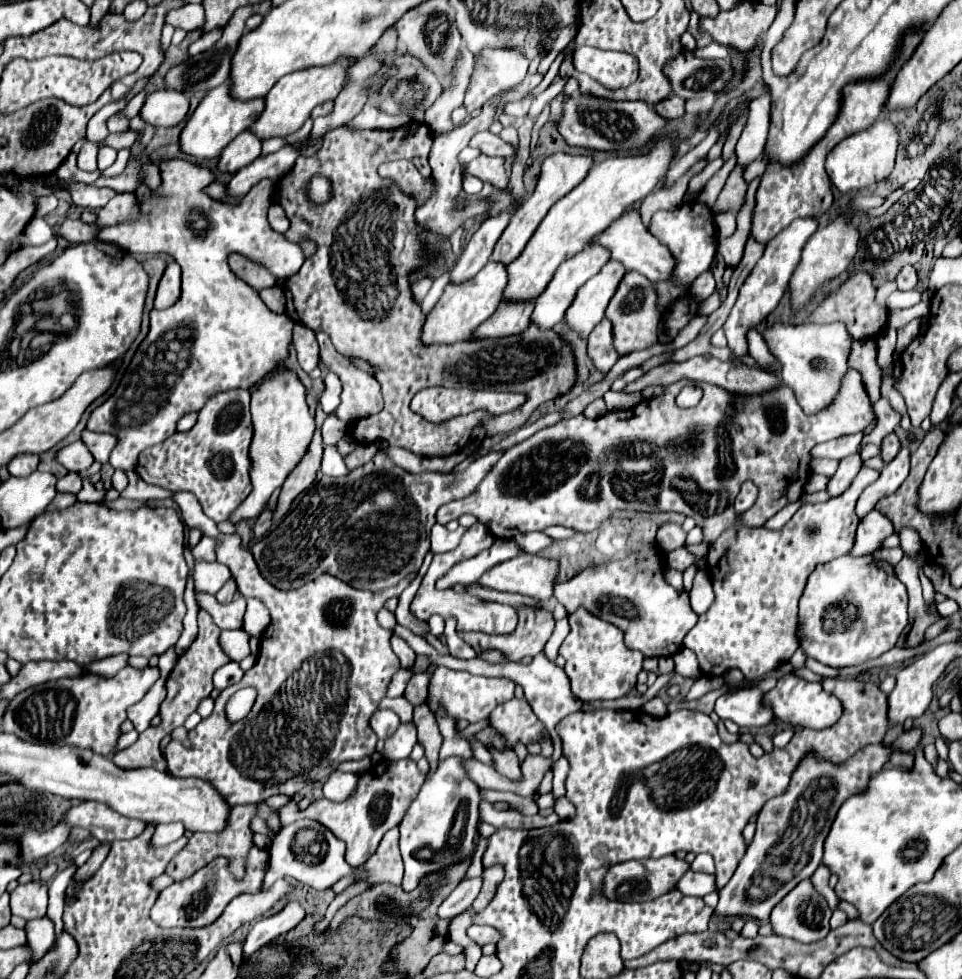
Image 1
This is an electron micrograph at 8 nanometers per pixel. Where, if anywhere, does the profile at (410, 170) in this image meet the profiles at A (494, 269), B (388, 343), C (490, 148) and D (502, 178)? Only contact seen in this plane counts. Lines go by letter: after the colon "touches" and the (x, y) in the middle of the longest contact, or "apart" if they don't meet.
A: apart
B: touches (394, 181)
C: apart
D: apart

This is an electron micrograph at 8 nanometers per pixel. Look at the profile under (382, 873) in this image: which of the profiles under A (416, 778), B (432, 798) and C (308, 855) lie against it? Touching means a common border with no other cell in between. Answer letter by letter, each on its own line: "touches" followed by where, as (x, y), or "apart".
A: touches (378, 845)
B: touches (401, 856)
C: touches (347, 875)

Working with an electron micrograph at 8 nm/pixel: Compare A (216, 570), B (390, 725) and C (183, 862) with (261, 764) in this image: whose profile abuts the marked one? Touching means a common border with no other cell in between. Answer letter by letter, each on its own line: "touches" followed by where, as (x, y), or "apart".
A: touches (226, 566)
B: touches (370, 727)
C: touches (244, 804)

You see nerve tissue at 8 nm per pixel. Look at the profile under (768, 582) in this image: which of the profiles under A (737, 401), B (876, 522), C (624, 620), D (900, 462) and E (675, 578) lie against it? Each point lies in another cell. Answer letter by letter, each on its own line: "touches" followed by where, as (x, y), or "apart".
A: touches (734, 509)
B: touches (855, 537)
C: touches (689, 630)
D: touches (860, 495)
E: apart

